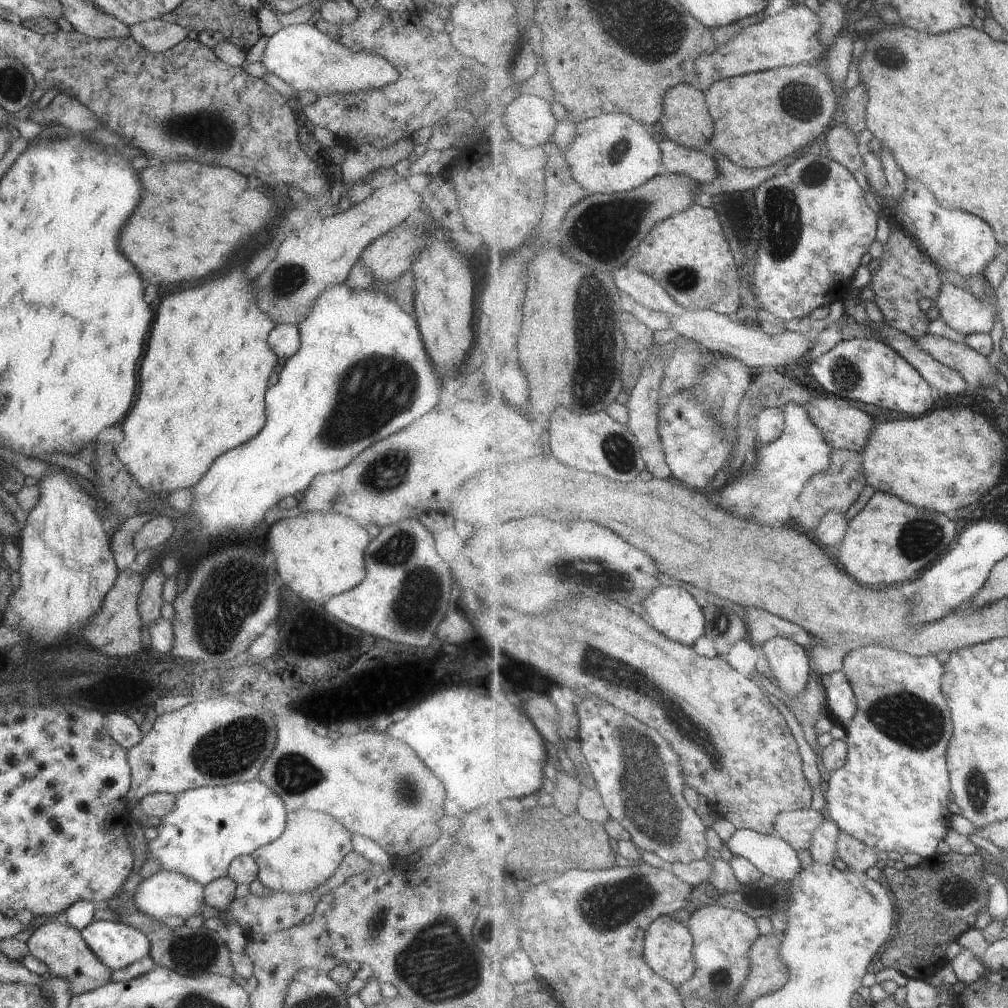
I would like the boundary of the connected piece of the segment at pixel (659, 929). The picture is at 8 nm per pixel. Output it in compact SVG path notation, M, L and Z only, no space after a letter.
M669 917L657 919L649 927L644 951L651 968L677 987L687 983L696 975L694 938L692 932L682 922L676 922Z

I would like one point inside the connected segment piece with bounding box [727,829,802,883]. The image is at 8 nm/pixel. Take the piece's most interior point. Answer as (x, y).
(775, 857)

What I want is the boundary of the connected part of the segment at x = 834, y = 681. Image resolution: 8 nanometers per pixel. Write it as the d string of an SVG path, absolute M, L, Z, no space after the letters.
M843 670L829 675L830 685L826 689L826 710L837 720L839 725L847 730L856 717L858 700Z

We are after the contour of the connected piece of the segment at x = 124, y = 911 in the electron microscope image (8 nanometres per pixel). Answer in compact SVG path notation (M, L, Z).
M135 870L129 878L124 880L120 892L102 906L118 914L119 922L140 930L149 939L148 955L154 966L165 967L177 974L187 975L188 977L199 976L202 972L230 977L234 972L231 962L232 954L227 949L225 942L217 935L217 931L205 929L202 926L191 928L185 924L171 928L164 925L164 920L155 919L138 911L138 908L134 906L133 897L138 884L142 880L141 876L137 874L137 870Z

